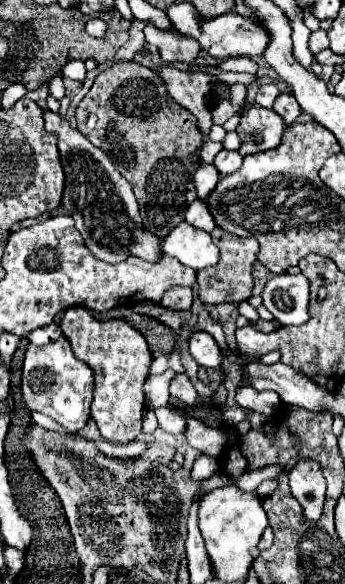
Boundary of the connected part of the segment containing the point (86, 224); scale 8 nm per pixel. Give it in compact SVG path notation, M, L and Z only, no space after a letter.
M46 110L44 120L46 130L58 136L58 150L66 172L62 206L72 214L82 238L86 238L86 246L90 246L90 252L106 262L122 262L128 254L156 260L160 240L144 230L132 186L118 174L110 158L76 128L72 128L60 114Z

